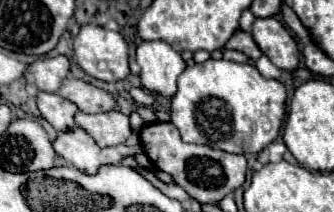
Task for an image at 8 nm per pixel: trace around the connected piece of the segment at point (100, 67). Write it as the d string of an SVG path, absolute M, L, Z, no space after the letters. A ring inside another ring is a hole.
M85 24L75 36L73 50L77 64L93 78L117 82L131 74L129 44L121 32L97 24Z

